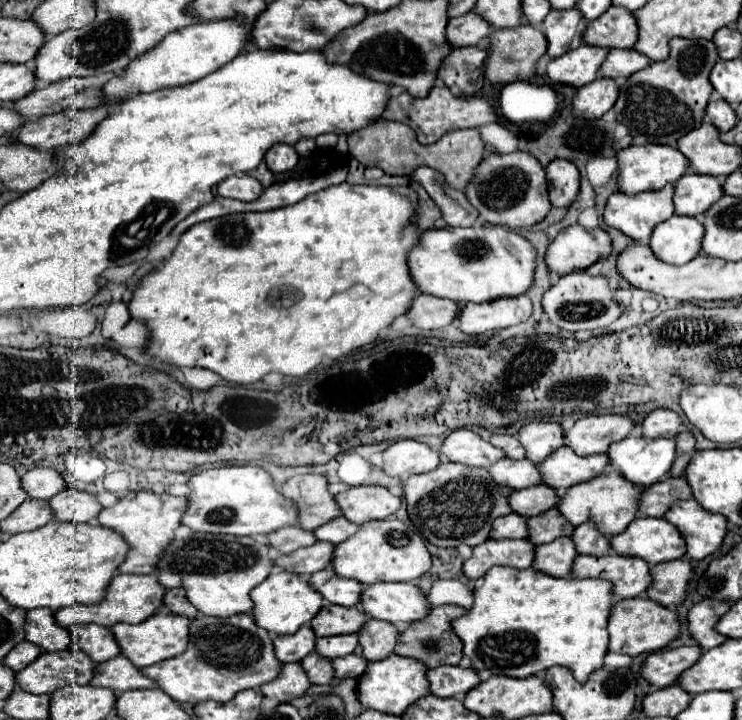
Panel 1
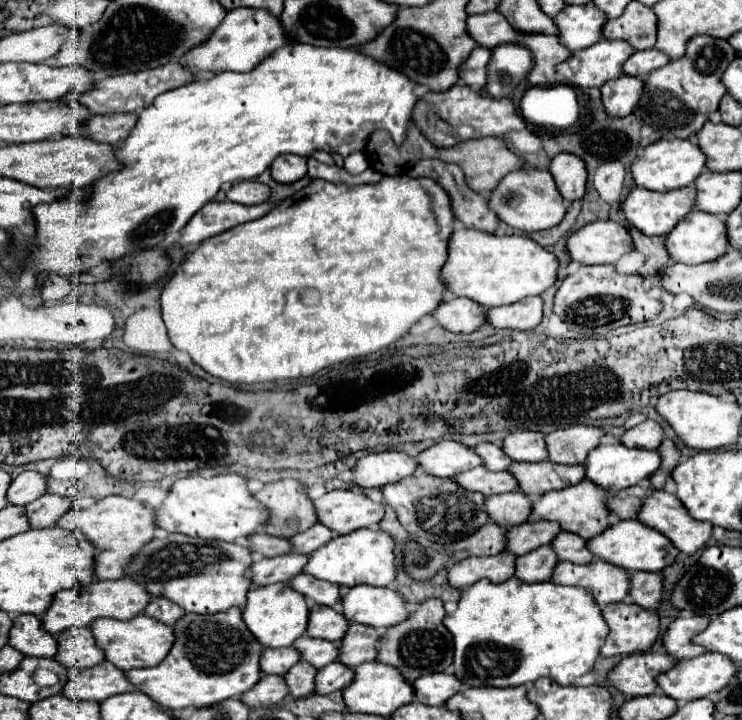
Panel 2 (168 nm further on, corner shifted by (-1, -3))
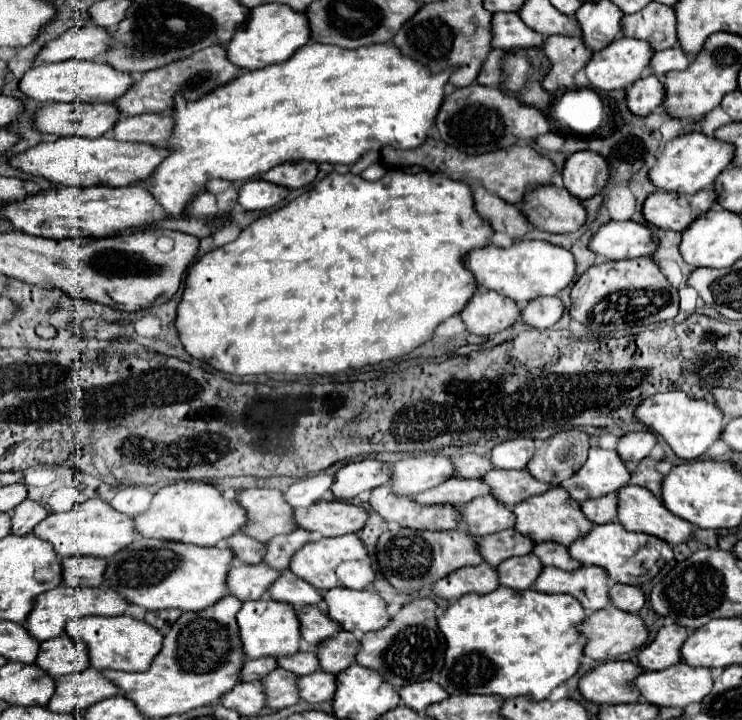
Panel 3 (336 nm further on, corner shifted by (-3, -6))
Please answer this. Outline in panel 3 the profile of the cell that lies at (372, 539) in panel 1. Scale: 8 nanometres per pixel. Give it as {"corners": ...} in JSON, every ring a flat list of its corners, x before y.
{"corners":[[344,534,336,538,320,538,316,542,304,544,302,550,294,552,288,566,296,576,318,588,320,592,342,586,342,588,364,588,372,584,374,570,370,566,370,556,356,534]]}

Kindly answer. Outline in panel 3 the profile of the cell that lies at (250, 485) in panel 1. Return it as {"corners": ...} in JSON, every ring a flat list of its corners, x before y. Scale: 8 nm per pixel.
{"corners":[[178,480,170,486,160,488,150,508,134,518,134,528,144,538,162,538,172,542,188,542,196,546,214,546,220,540,226,540,238,532,246,522,244,508,236,506,234,500,222,498,222,492,206,482]]}

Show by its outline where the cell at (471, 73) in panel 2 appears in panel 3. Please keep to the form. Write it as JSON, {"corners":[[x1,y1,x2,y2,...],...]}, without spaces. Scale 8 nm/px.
{"corners":[[498,48,492,50,492,54,484,62,484,66,480,70,480,78,476,82,484,84,484,86,498,86,500,76,502,76,502,60,504,60,504,56,506,56,504,50,498,50]]}

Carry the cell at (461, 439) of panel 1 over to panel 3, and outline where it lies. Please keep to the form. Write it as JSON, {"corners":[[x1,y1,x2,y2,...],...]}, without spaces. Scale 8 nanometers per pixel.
{"corners":[[418,454,390,464,390,488,398,496,430,490,452,474,452,460,442,454]]}

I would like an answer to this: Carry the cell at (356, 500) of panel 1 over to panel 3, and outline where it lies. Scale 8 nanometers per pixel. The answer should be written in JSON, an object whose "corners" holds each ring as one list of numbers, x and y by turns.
{"corners":[[330,500,316,502,308,508,296,508,292,518,308,532,320,532,322,536,342,536,358,532,366,524,368,514,360,506]]}

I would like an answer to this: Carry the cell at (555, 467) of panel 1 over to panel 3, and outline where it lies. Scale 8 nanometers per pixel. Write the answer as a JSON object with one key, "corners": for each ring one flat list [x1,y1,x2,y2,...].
{"corners":[[490,470,480,478,490,486,490,494,504,506,512,508,524,498,530,498,532,494,540,494,544,490,550,490,552,486,544,486,542,482,536,482,528,470]]}

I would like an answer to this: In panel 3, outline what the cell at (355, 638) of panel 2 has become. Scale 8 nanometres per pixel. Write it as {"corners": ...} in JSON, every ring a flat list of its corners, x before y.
{"corners":[[344,630,322,640,316,646,320,670,326,670,330,674,340,674,340,670,346,670,354,662,358,646,360,646,358,638,354,634,344,632]]}

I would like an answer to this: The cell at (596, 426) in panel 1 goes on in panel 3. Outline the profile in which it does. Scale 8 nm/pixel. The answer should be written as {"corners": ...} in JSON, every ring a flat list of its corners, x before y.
{"corners":[[562,430,554,436,538,442,536,454,528,462,526,470,540,482,558,486,564,478,570,478,586,458,590,448,588,434,582,430]]}

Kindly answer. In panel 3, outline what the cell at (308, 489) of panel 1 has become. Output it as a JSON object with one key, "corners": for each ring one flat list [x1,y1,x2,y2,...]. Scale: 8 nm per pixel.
{"corners":[[250,488,236,496,236,502,246,510,246,524,242,526,246,536,260,542,268,542,278,534,288,534,298,528,292,522,292,506,286,504,280,490,274,488]]}

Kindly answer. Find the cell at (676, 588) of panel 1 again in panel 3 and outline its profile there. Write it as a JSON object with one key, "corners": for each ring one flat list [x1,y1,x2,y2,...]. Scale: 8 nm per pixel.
{"corners":[[614,584,608,592,612,606,618,610,636,614,644,606,644,592,638,586,624,586,624,584]]}

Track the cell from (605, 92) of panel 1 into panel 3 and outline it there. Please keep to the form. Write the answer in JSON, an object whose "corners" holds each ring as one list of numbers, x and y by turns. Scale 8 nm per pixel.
{"corners":[[650,74,628,88,628,108,632,114,646,116,664,102,664,84,658,76]]}

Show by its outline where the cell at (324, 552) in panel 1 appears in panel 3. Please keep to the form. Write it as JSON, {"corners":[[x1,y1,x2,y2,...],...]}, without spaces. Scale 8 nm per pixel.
{"corners":[[264,564,236,566,228,570,228,590,236,598,242,598,242,602,258,600,264,596,270,582,274,582,278,574,278,570,272,570]]}

